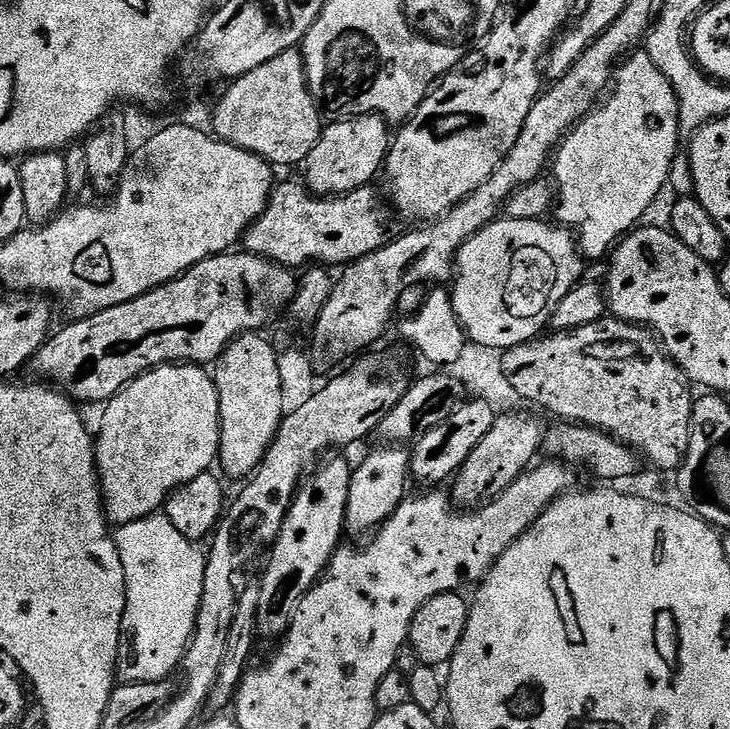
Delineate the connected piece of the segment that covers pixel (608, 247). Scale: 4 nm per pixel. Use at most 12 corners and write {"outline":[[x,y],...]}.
{"outline":[[636,50],[550,164],[605,259],[669,187],[677,85]]}

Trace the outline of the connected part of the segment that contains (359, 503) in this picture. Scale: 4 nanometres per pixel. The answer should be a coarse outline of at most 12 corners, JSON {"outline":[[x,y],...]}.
{"outline":[[376,448],[355,465],[347,531],[375,533],[410,485],[410,452]]}

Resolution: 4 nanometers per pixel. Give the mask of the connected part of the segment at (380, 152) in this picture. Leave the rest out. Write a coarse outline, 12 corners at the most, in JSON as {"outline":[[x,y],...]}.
{"outline":[[383,116],[340,118],[306,161],[309,192],[346,196],[381,175]]}

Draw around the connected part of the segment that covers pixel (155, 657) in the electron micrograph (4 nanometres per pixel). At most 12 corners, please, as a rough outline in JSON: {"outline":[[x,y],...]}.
{"outline":[[163,514],[115,529],[118,676],[181,667],[206,559]]}

